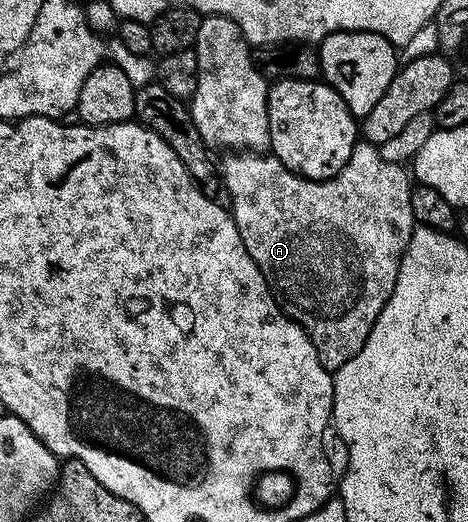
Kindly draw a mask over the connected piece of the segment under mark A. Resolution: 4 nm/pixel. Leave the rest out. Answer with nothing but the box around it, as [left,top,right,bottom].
[218,142,416,374]

